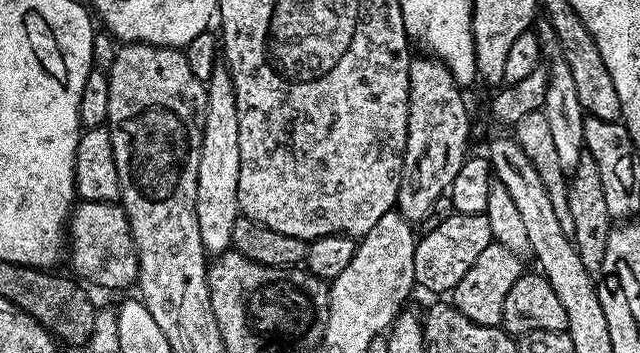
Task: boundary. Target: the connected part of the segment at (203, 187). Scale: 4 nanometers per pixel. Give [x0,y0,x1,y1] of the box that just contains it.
[196,69,240,255]

